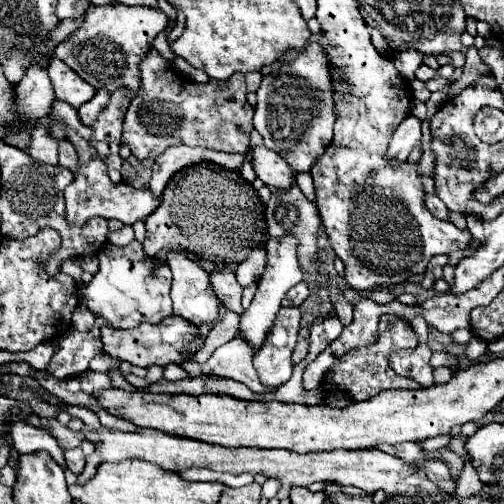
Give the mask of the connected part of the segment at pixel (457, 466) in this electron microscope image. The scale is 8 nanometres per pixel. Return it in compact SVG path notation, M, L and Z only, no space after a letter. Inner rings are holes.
M440 448L438 452L428 452L428 458L434 458L434 456L438 456L438 458L446 460L446 462L448 462L448 466L450 466L452 478L454 478L454 480L458 480L458 472L462 470L462 460L460 460L456 454L452 454L452 452L444 450L444 448Z

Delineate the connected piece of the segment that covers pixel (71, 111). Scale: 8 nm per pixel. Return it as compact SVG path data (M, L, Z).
M54 100L50 116L66 126L68 140L74 144L78 158L80 158L80 170L74 176L74 182L64 190L66 222L70 226L84 226L84 224L88 224L88 220L92 220L96 216L106 218L106 220L116 218L122 224L134 224L136 220L144 220L148 214L152 214L156 210L156 206L160 204L160 198L154 198L154 194L150 194L150 190L138 190L126 182L114 184L110 180L108 166L104 164L104 160L98 156L96 148L92 146L92 128L80 120L76 108L68 106L66 102Z

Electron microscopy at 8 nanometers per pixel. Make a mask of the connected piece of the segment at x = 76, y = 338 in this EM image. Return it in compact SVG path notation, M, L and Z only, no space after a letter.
M96 326L88 332L70 330L66 336L60 338L60 344L46 366L46 372L58 380L66 380L72 376L80 376L88 370L88 362L102 352L100 330Z

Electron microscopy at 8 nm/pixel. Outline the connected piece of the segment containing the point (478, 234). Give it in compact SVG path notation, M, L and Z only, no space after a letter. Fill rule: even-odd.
M466 215L467 228L472 234L473 238L476 238L481 244L484 241L484 230L482 226L482 219L476 215Z

